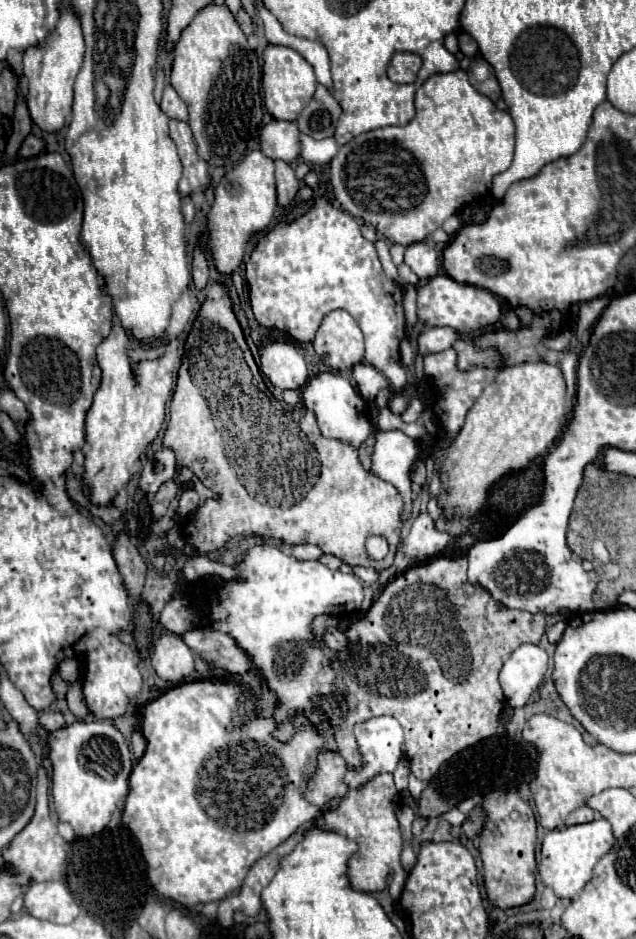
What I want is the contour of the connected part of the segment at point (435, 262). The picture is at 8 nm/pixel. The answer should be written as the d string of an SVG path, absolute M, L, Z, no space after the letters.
M416 242L406 248L404 262L420 276L420 280L430 280L439 272L440 258L432 244Z

